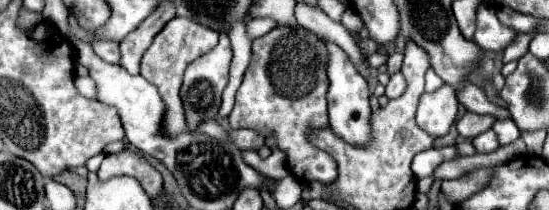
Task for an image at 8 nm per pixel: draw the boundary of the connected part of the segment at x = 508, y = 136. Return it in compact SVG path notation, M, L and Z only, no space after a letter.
M507 118L507 120L495 120L495 124L493 124L493 130L495 130L495 134L497 134L497 138L499 138L499 144L501 146L505 146L505 144L509 144L509 142L513 142L515 138L519 138L519 128L513 124L513 120L511 118Z

